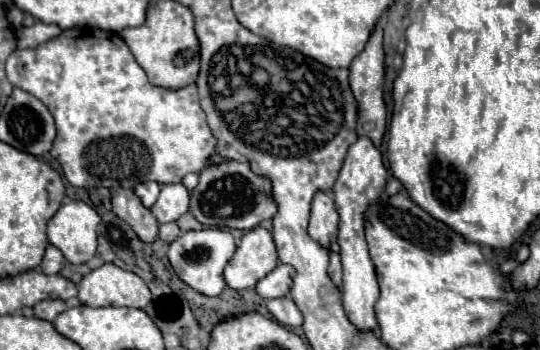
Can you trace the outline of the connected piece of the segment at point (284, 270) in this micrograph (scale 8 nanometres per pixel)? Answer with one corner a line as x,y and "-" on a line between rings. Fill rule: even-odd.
277,264
275,270
271,270
263,280
257,282
257,292
263,298
281,298
287,296
293,284
295,268
287,264

